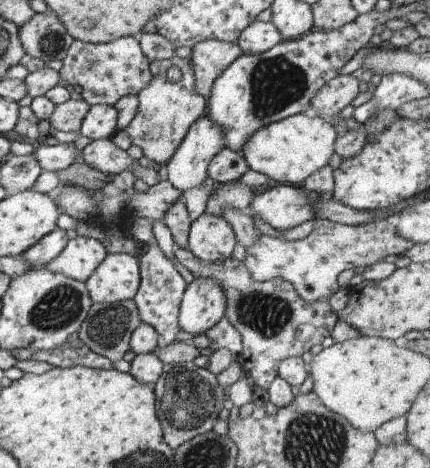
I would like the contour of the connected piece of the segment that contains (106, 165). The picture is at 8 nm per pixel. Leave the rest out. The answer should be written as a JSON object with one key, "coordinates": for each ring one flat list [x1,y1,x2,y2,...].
{"coordinates":[[110,138,93,140,82,149,85,163,99,173,116,174,131,168,133,159]]}

